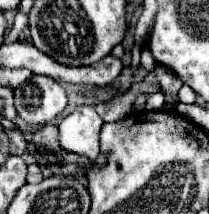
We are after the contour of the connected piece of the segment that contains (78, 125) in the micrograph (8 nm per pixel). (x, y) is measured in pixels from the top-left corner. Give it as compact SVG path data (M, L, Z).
M79 106L59 122L59 144L67 152L95 160L99 156L101 126L103 120L95 112L95 106Z

